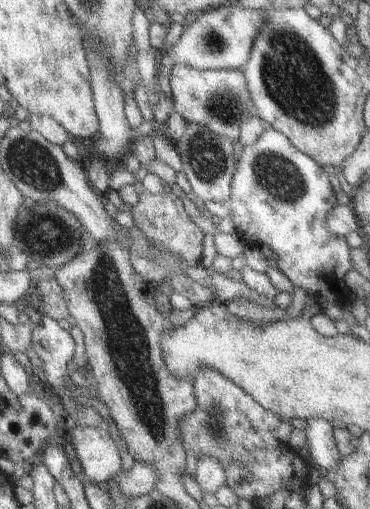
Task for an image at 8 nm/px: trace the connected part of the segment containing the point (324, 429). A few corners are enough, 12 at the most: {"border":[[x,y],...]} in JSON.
{"border":[[305,419],[310,465],[332,471],[342,457],[329,421]]}

